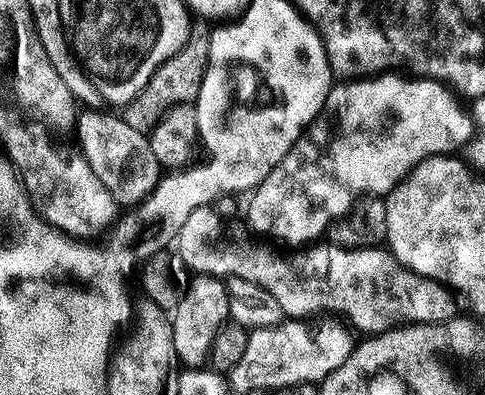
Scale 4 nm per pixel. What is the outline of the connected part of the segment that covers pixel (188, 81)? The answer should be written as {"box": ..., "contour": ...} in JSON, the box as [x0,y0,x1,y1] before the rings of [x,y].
{"box":[121,19,212,133],"contour":[[[195,19],[190,25],[188,42],[184,42],[184,46],[180,46],[180,50],[176,50],[176,54],[172,54],[172,58],[165,60],[154,71],[152,78],[148,78],[144,90],[140,90],[140,94],[136,94],[136,98],[132,98],[121,109],[122,120],[128,122],[128,126],[132,126],[132,130],[149,133],[151,128],[157,126],[160,118],[169,108],[177,104],[194,104],[197,101],[208,66],[208,46],[212,28],[211,25],[206,24],[209,23],[205,19]]]}

